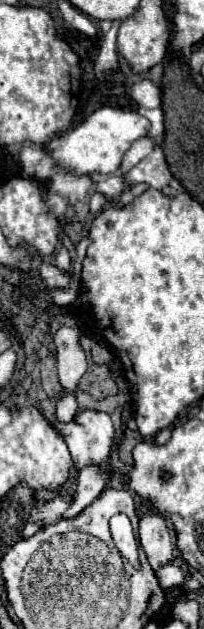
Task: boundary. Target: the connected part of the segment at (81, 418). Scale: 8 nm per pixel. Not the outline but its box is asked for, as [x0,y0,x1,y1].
[55,409,115,471]

